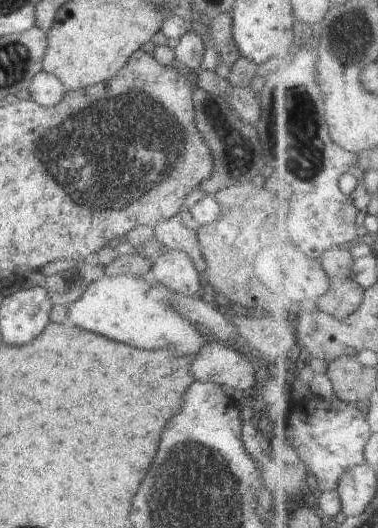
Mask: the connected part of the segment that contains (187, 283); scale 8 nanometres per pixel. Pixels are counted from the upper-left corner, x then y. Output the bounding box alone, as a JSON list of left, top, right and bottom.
[150,250,200,296]

